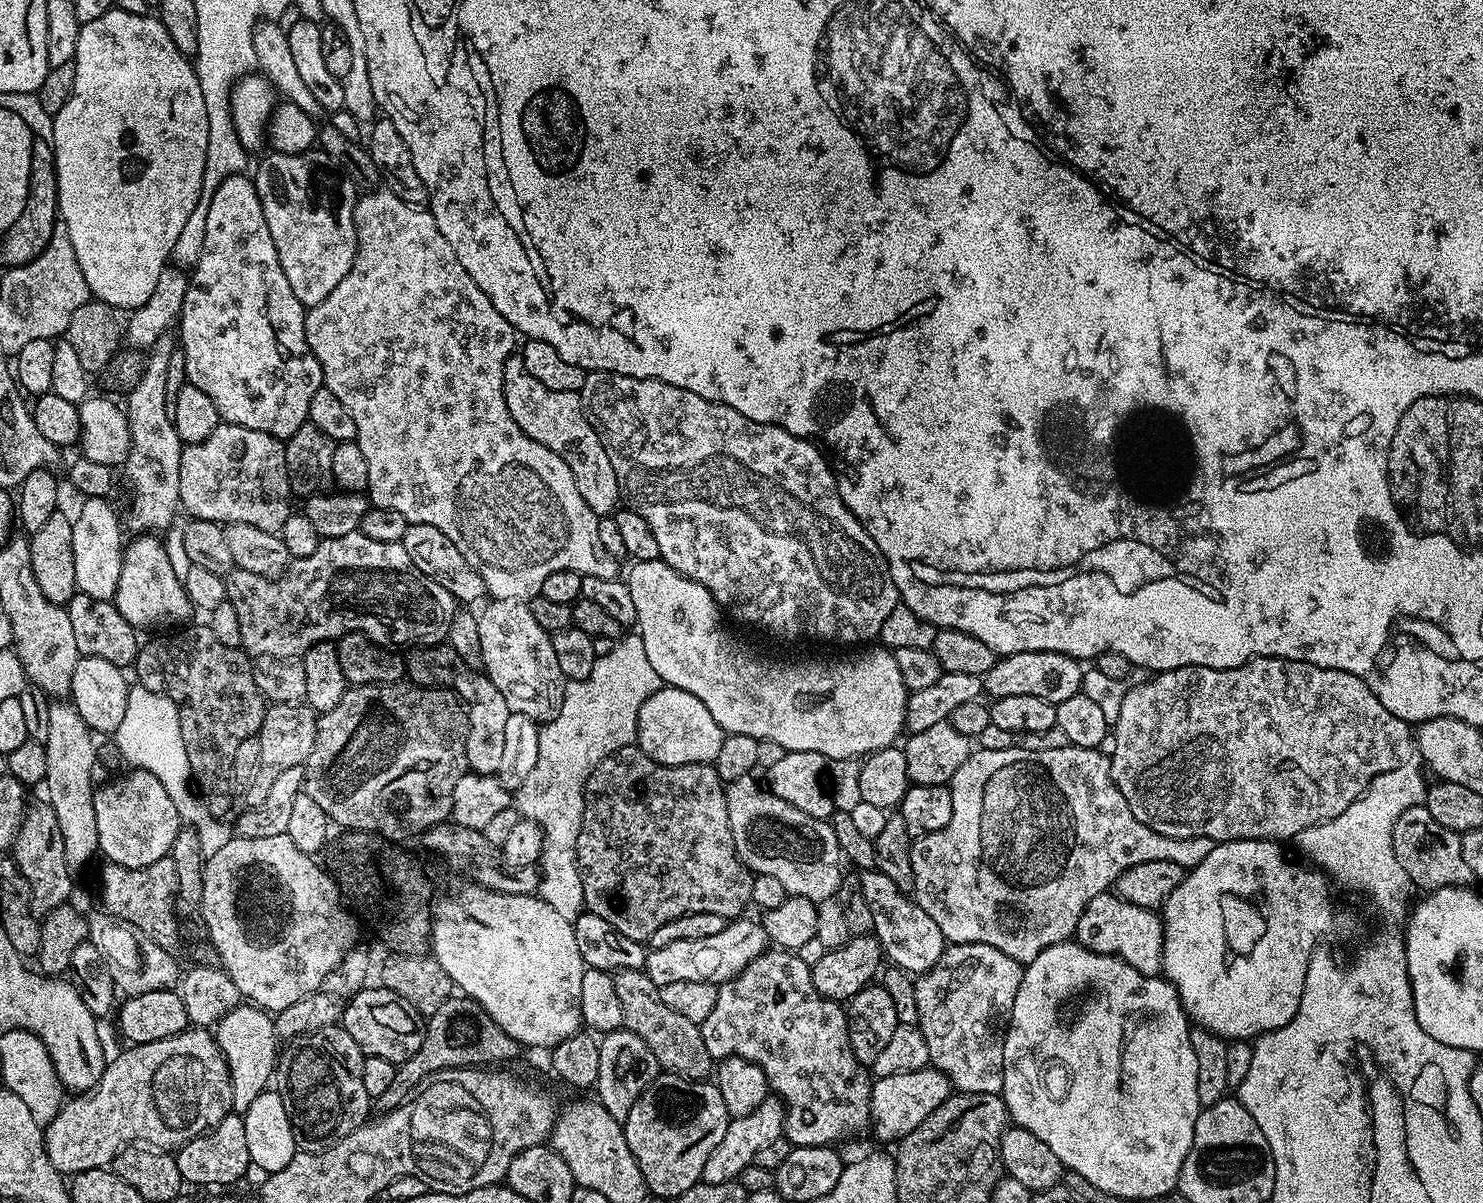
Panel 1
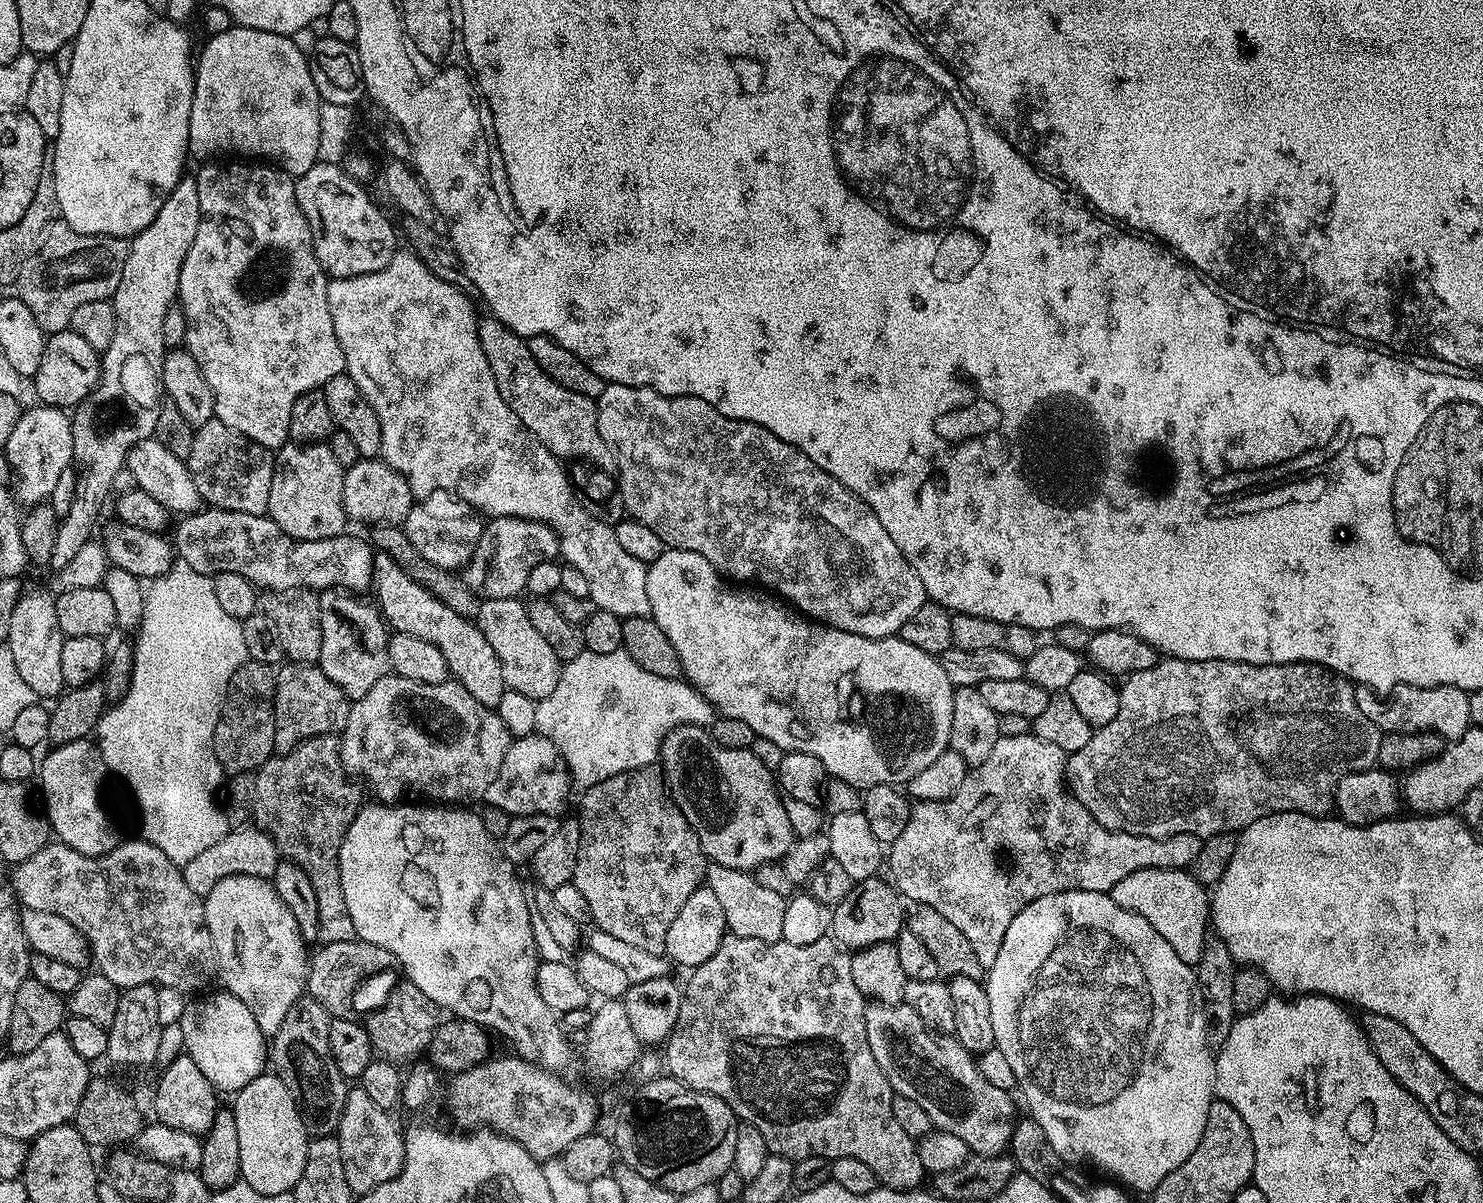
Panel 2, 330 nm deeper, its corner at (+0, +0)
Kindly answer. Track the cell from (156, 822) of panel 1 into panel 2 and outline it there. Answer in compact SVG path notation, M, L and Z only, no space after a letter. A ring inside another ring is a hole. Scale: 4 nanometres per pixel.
M91 739L55 745L45 760L38 764L40 792L44 795L44 808L49 829L59 843L72 847L80 854L102 856L114 850L118 843L116 828L100 801L104 776L109 770L100 756L100 749Z

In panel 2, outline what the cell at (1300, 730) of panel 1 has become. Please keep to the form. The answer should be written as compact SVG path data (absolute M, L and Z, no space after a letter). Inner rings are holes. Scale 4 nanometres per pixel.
M1171 658L1161 659L1150 670L1138 670L1133 676L1127 677L1119 685L1120 705L1118 714L1111 722L1106 722L1106 726L1095 729L1086 746L1082 750L1071 753L1066 760L1066 783L1078 802L1086 806L1086 810L1092 817L1099 822L1102 827L1111 832L1125 832L1126 834L1138 834L1139 836L1149 836L1150 838L1162 838L1163 836L1173 836L1174 834L1194 834L1201 838L1218 835L1220 833L1239 833L1241 830L1248 828L1250 822L1254 822L1263 816L1273 816L1275 812L1305 812L1308 816L1327 817L1334 808L1334 797L1336 795L1336 783L1342 777L1351 772L1364 772L1367 768L1377 767L1380 759L1380 738L1381 730L1358 710L1356 701L1356 688L1353 681L1347 676L1341 676L1339 672L1332 671L1331 668L1321 668L1319 664L1239 664L1233 660L1173 660Z

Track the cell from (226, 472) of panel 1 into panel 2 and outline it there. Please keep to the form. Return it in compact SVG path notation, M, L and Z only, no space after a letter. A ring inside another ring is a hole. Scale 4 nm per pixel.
M214 418L195 429L186 463L190 478L194 478L194 486L205 505L255 516L267 513L270 478L274 478L273 449L238 434L238 430L230 430L226 422Z

